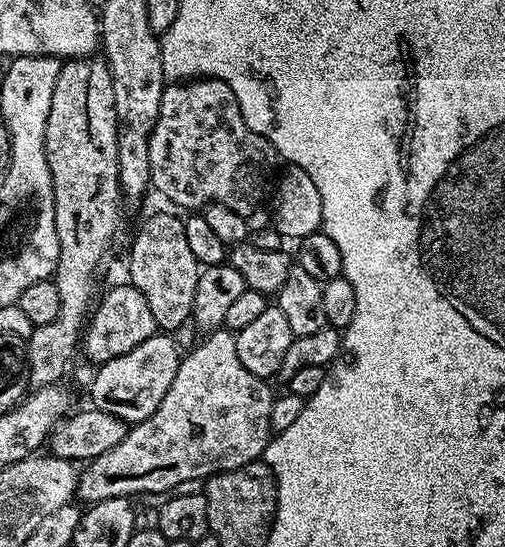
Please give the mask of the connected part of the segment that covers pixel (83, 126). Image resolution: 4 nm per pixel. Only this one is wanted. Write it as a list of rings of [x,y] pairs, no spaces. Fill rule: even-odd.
[[[90,56],[90,57],[79,57],[68,59],[62,65],[61,71],[59,72],[59,80],[55,80],[55,96],[51,96],[51,112],[47,112],[47,124],[45,125],[45,151],[47,152],[47,164],[51,168],[51,184],[53,185],[53,191],[55,192],[55,232],[59,236],[59,260],[57,261],[57,269],[55,271],[55,281],[57,287],[59,288],[59,316],[55,316],[55,320],[51,320],[51,324],[43,324],[42,326],[36,327],[32,331],[33,335],[28,335],[27,338],[27,356],[29,357],[29,384],[30,387],[36,388],[38,386],[55,386],[62,381],[61,377],[69,370],[69,365],[73,362],[73,357],[77,354],[77,341],[82,341],[83,338],[83,325],[87,320],[87,313],[90,311],[91,302],[89,306],[89,300],[93,296],[93,285],[97,282],[97,269],[101,266],[101,261],[105,258],[105,253],[113,246],[113,237],[117,234],[117,229],[121,226],[121,202],[123,203],[123,195],[121,193],[121,185],[119,184],[119,160],[117,159],[117,117],[115,116],[115,88],[113,87],[113,81],[111,80],[111,72],[109,71],[108,65],[100,57]]]

